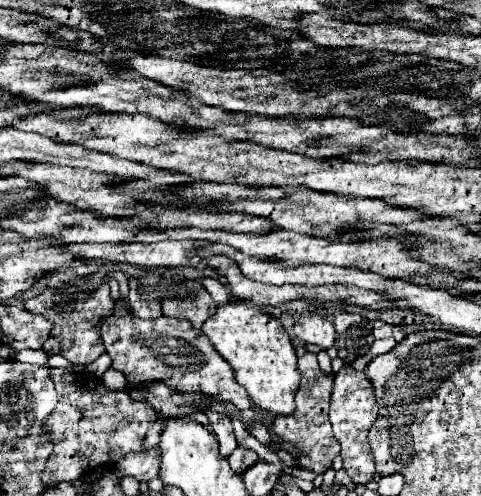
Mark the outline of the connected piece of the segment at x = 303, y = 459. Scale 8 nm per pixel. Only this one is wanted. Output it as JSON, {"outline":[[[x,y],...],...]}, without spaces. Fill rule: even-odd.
{"outline":[[[304,346],[296,348],[296,356],[298,356],[298,372],[302,374],[302,382],[296,392],[296,410],[289,416],[276,416],[270,424],[270,432],[278,438],[276,442],[280,442],[284,448],[288,448],[294,454],[300,468],[308,468],[320,474],[332,466],[332,460],[340,452],[340,444],[334,438],[328,420],[328,404],[334,386],[334,376],[322,372],[316,362],[316,354],[308,352]]]}

